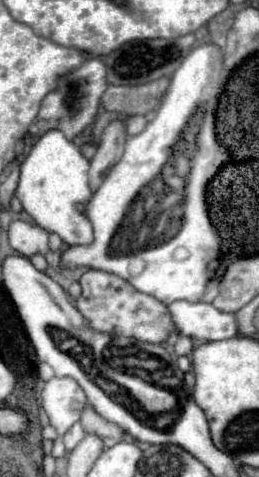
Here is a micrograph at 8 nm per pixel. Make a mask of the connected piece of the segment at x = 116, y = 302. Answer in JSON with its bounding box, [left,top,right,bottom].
[76,270,174,344]

